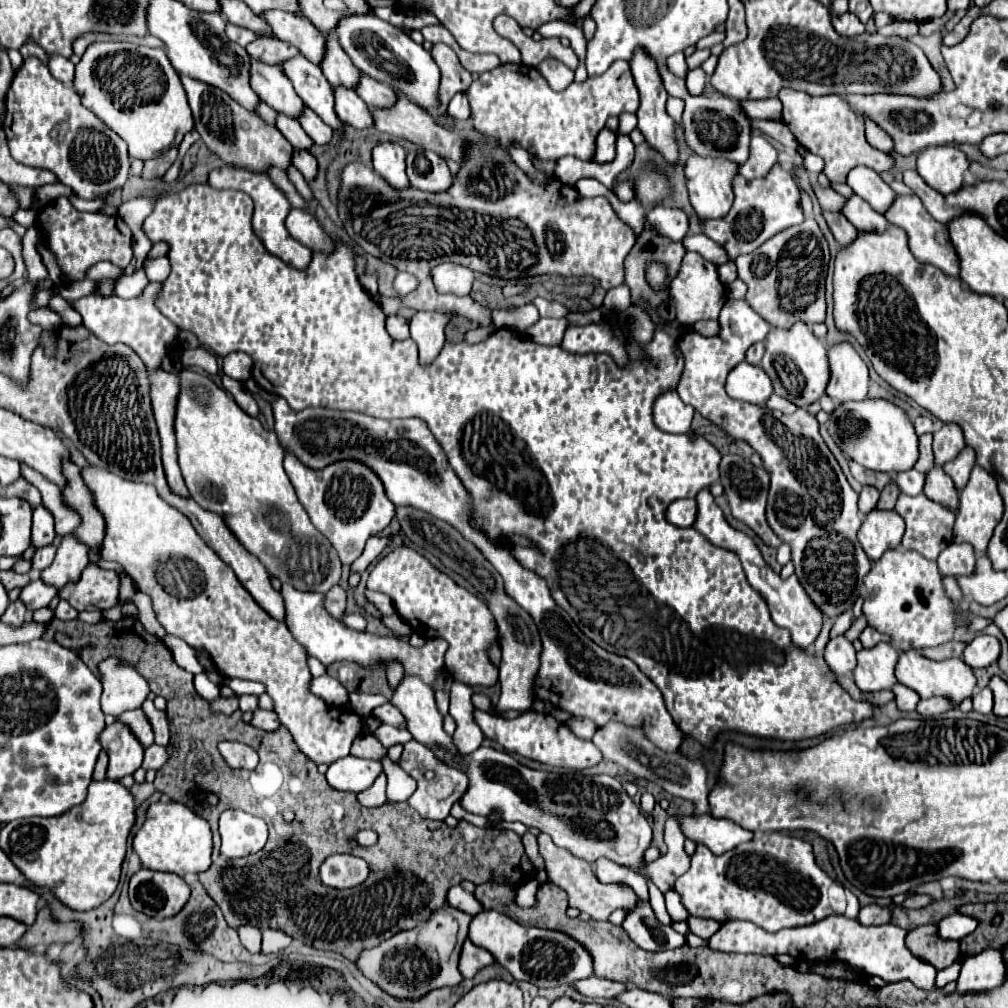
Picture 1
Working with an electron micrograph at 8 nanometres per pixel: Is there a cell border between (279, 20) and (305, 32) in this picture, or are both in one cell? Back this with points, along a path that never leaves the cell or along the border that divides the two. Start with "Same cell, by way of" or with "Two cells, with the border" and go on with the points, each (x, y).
Same cell, by way of (286, 24)

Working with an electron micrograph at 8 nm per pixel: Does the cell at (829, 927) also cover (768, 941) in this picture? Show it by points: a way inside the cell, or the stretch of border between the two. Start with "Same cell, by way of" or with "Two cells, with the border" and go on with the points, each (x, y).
Same cell, by way of (798, 936)

